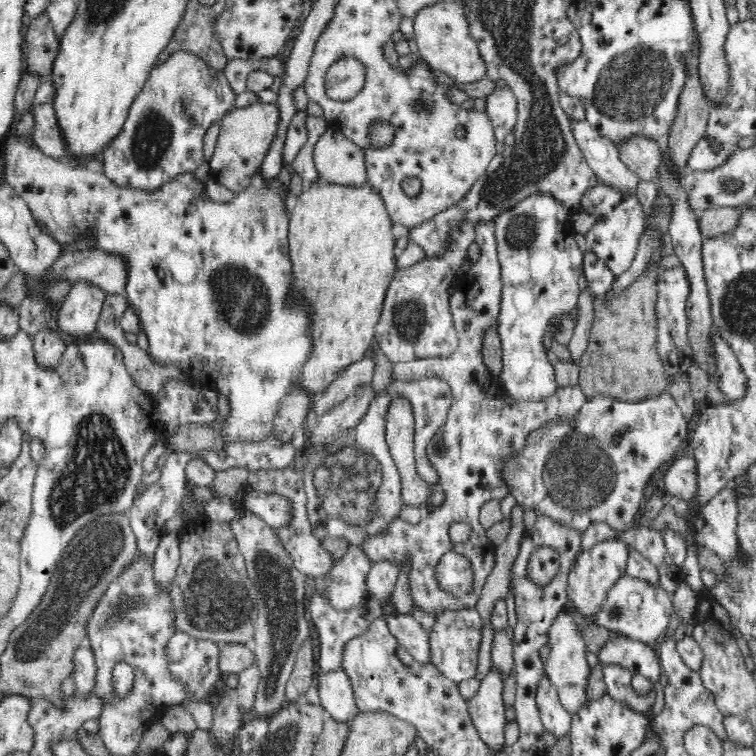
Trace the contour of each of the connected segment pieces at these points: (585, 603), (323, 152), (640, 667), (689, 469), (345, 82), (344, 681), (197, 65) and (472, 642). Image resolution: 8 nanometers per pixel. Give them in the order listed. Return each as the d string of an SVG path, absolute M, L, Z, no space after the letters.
M620 539L595 544L592 548L580 552L573 562L567 580L568 600L586 617L599 611L607 597L610 587L620 580L626 572L628 547Z
M330 126L313 151L319 179L335 186L363 188L367 184L366 160L362 149Z
M615 633L616 638L612 638L601 650L599 650L598 657L603 664L618 664L623 668L626 668L632 674L640 674L645 678L648 678L652 683L656 683L660 679L662 668L652 646L646 645L642 642L632 640L620 633Z
M678 458L664 473L667 496L678 496L688 503L698 494L698 473L694 458Z
M343 56L326 72L325 86L334 100L350 100L362 90L365 76L366 69L361 60L353 56Z
M339 670L322 674L318 678L320 704L326 716L336 723L346 723L352 716L356 717L354 690L346 673Z
M186 51L173 52L168 60L156 65L134 99L124 128L117 138L109 143L109 149L102 154L104 173L115 187L128 190L153 192L164 184L175 180L183 173L194 173L205 162L203 136L208 127L230 110L236 100L236 93L227 83L224 71L214 70L204 59Z
M476 608L460 611L446 611L438 616L429 634L430 663L445 677L457 684L476 677L479 649L482 643L484 622Z

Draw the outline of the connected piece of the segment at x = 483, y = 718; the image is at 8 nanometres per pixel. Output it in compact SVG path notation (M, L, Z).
M492 667L481 681L477 694L468 700L467 712L479 737L486 743L491 754L502 750L505 744L505 707L502 700L504 680Z

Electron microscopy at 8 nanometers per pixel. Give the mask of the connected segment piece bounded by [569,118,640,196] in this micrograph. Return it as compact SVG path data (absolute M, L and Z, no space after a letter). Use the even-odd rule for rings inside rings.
M572 118L569 121L575 141L597 181L612 186L625 186L630 194L637 196L636 188L640 179L622 163L620 150L604 139L588 121L576 121Z

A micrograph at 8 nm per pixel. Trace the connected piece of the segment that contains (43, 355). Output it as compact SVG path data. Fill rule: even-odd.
M46 328L36 333L33 340L36 362L44 368L56 368L64 356L66 343L61 335Z

